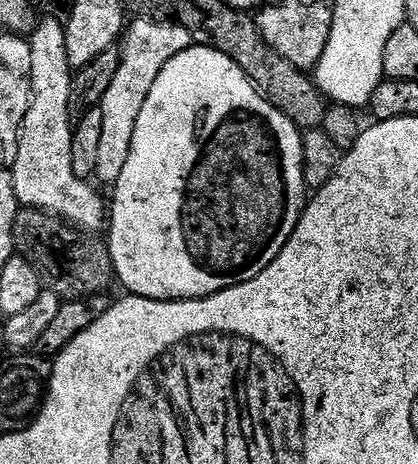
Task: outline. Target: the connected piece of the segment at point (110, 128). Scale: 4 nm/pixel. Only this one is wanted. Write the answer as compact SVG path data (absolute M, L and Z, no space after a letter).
M136 17L127 24L118 73L114 73L114 81L110 81L110 89L106 89L100 98L98 108L102 113L102 142L98 145L97 180L115 185L118 177L122 177L126 157L130 157L130 141L134 141L138 113L142 113L142 105L146 105L146 97L150 97L150 89L154 89L154 81L158 81L158 73L162 73L166 61L178 57L178 53L193 46L193 43L192 35L177 23L155 23L153 19Z

